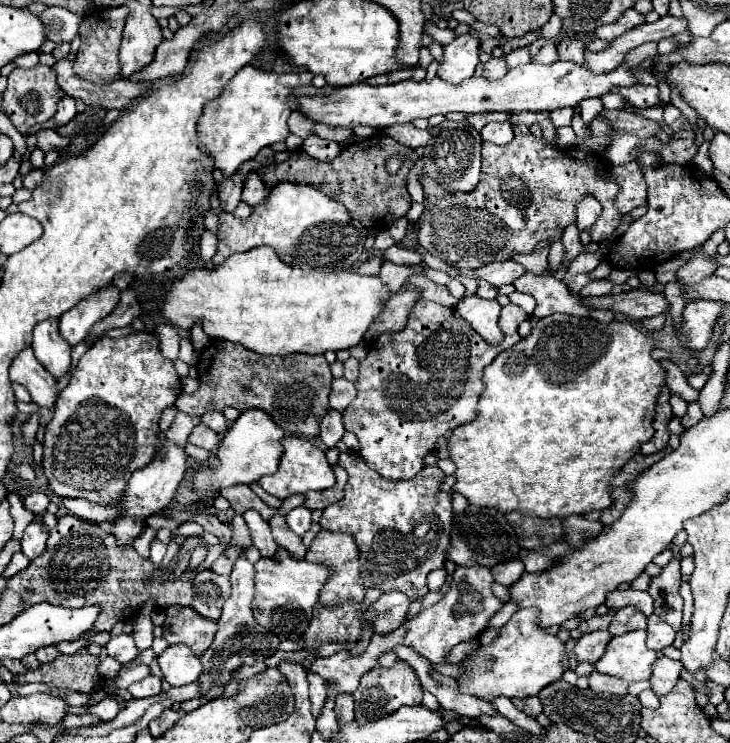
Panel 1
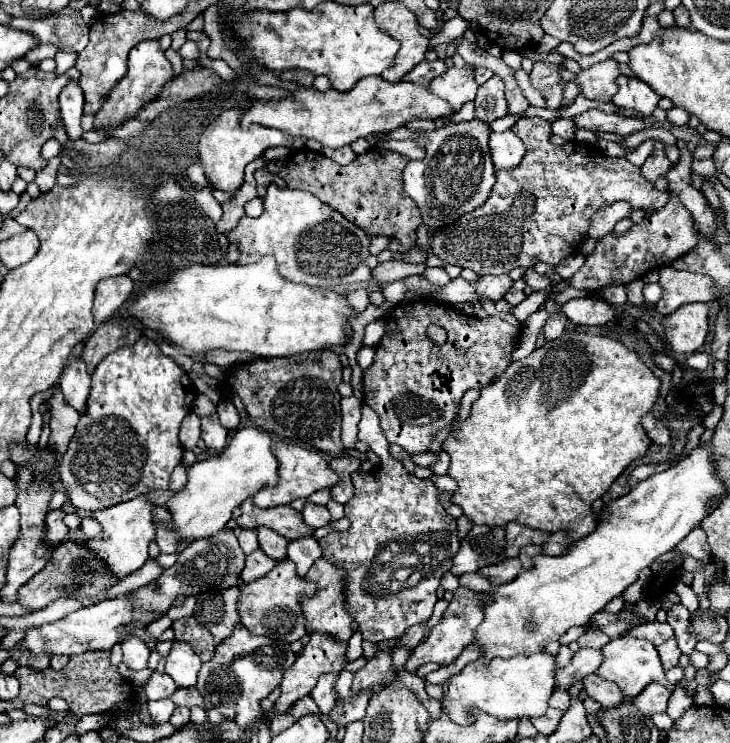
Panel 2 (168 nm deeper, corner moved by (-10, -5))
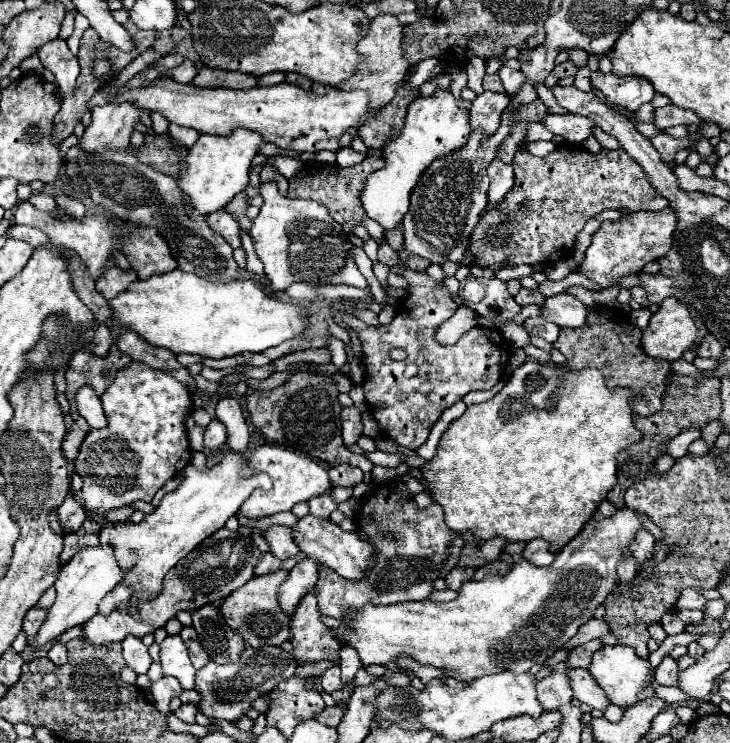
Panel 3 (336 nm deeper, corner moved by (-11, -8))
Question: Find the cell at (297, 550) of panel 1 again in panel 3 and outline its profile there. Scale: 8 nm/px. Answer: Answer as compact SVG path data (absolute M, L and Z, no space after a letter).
M312 558L300 560L288 572L286 580L278 586L278 604L288 618L294 616L300 600L316 586L316 580L318 580L318 564Z

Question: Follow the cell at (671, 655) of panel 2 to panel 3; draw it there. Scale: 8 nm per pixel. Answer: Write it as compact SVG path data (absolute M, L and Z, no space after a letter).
M664 656L660 666L654 672L654 678L662 686L676 686L678 684L678 666L672 656Z

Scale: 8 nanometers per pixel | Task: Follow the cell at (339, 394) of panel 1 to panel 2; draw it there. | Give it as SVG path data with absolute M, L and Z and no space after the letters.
M355 395L343 397L341 415L343 415L343 433L341 433L343 447L353 449L353 445L357 441L357 423L361 419L361 399Z

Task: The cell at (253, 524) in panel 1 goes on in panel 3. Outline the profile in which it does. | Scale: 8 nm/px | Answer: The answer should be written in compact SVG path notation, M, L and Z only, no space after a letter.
M270 526L264 536L272 548L272 554L278 558L292 558L300 552L300 548L294 542L292 528L288 526Z

